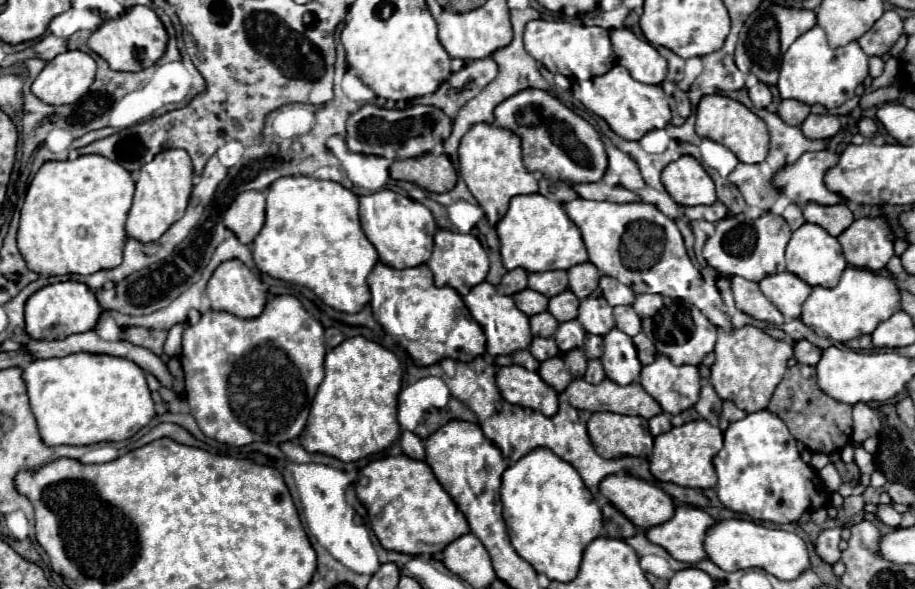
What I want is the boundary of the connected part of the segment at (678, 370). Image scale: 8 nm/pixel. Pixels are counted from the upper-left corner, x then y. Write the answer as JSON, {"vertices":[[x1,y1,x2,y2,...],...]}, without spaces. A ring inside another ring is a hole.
{"vertices":[[656,355,656,361,642,367,640,385,660,403,664,413,678,415,698,401,700,375,698,367,676,367,668,357]]}

